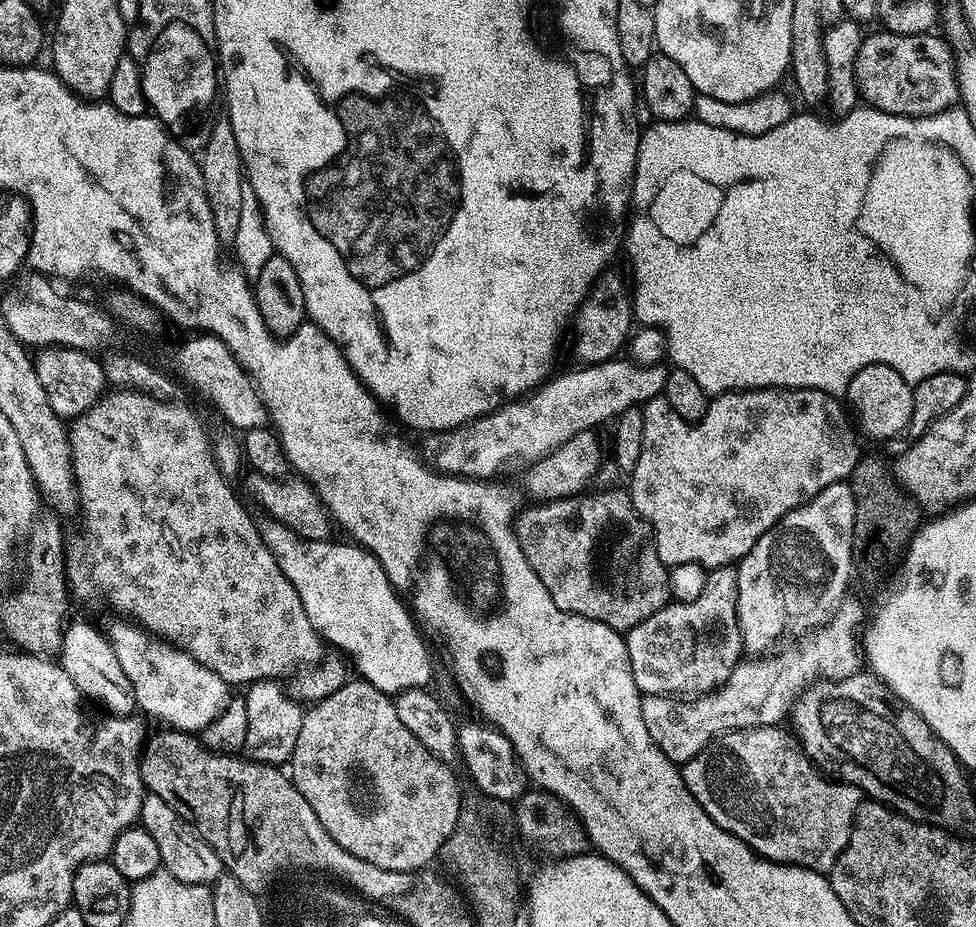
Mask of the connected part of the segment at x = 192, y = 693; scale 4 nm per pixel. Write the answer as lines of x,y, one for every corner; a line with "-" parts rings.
120,619
124,620
116,620
109,628
106,628
106,635
112,644
114,654
118,656
123,673
130,680
130,686
133,688
136,699
136,708
140,712
144,711
145,717
153,716
154,719
164,723
161,725
177,732
203,733
204,728
210,726
210,722
214,722
214,718
218,718
218,714
222,714
222,710
228,704
230,685
222,678
218,678
218,674
214,674
214,670
202,666
190,653
174,646
172,641
149,631
131,619

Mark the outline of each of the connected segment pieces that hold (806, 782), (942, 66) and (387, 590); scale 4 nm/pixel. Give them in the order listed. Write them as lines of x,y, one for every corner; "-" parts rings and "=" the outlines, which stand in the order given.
773,726
743,728
717,736
698,755
683,764
684,785
690,794
694,794
702,810
722,826
722,830
746,842
759,856
776,860
779,864
793,864
828,874
848,845
856,823
856,812
862,803
862,793
850,782
837,782
825,775
806,755
799,739
789,732
784,726
=
879,30
871,36
865,35
862,46
858,50
858,58
856,59
856,87
859,95
862,97
865,105
882,110
886,114
894,114
895,116
933,116
939,112
944,112
948,108
957,107
960,98
960,83
956,80
956,57
952,47
948,45
947,39
943,35
937,34
896,34
=
271,518
261,519
258,527
262,542
278,562
278,570
298,590
302,610
306,610
306,618
310,618
321,640
341,648
360,671
357,673
378,690
399,694
428,686
432,680
432,656
424,645
425,637
409,605
400,601
401,593
389,583
371,552
352,542
332,544
331,539
303,539

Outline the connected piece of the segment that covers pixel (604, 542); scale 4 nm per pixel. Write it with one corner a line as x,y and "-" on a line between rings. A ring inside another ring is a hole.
627,491
536,502
516,518
516,537
526,562
542,578
558,610
600,620
616,632
627,634
638,622
650,618
669,603
669,565
658,558
652,528
634,510
-
624,548
624,576
616,572
620,560
612,552

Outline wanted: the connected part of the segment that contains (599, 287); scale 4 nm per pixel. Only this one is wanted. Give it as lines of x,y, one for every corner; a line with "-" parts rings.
613,270
601,272
598,279
593,282
592,289
586,294
584,301
576,309
574,325
576,324
576,337
572,340
572,348
580,359
581,365
600,364
604,360
613,359
620,347
627,345
630,333
634,328
632,315
632,300
630,288
618,273

